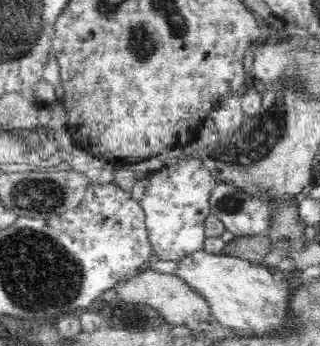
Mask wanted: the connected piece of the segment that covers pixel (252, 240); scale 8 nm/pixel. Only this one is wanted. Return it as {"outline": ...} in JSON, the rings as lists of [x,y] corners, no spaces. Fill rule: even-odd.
{"outline":[[[242,235],[228,241],[221,253],[263,265],[264,257],[271,249],[270,238],[266,235]]]}

